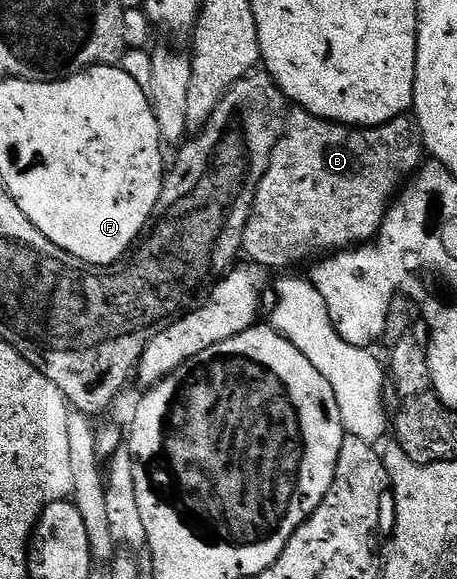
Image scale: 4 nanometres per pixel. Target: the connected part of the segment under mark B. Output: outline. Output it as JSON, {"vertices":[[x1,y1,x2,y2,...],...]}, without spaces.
{"vertices":[[292,108,287,115,283,137,277,143,269,167,257,187,251,218,243,236,246,260,264,270,287,269,310,257,319,259,324,255,334,255,378,238,393,198,424,161,423,133,414,116,404,115,384,125,352,127,336,125,334,121,314,117,304,109]]}

